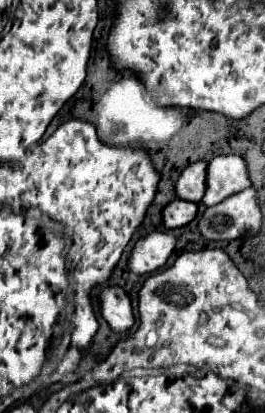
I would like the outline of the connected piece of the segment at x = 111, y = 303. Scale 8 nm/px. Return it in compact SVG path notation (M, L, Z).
M111 285L111 287L101 289L99 307L101 307L103 319L109 323L109 327L113 331L121 333L121 331L131 329L131 325L133 325L133 307L131 307L131 301L129 301L127 293L123 291L123 287Z

